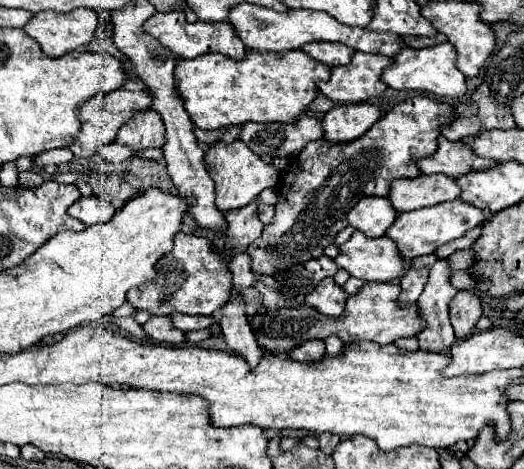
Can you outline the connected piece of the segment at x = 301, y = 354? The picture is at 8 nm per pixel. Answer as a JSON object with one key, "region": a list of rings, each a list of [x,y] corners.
{"region":[[[308,341],[308,343],[302,343],[300,347],[292,349],[290,351],[290,357],[294,361],[306,361],[306,363],[314,363],[314,361],[320,361],[324,359],[326,355],[326,349],[324,349],[324,341]]]}

